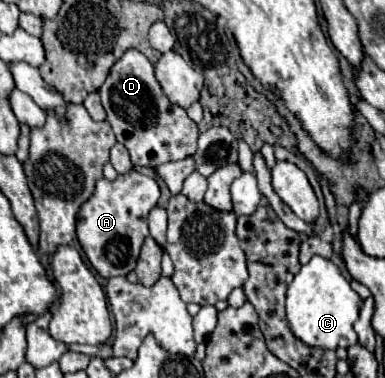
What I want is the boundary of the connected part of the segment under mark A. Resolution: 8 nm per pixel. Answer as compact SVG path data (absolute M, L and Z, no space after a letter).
M131 170L129 174L119 174L113 182L101 178L93 196L81 206L77 214L77 238L87 254L93 268L103 278L127 276L135 270L141 246L149 236L147 216L157 206L161 190L155 178Z

